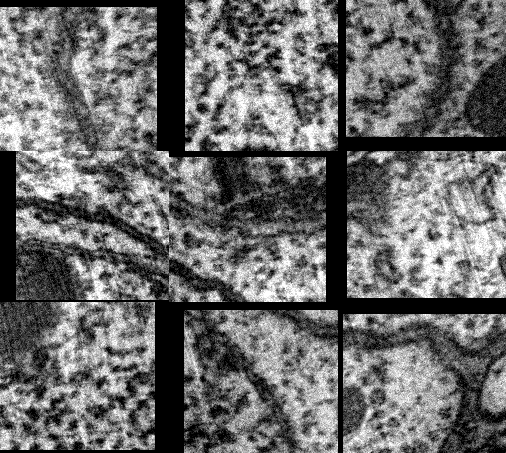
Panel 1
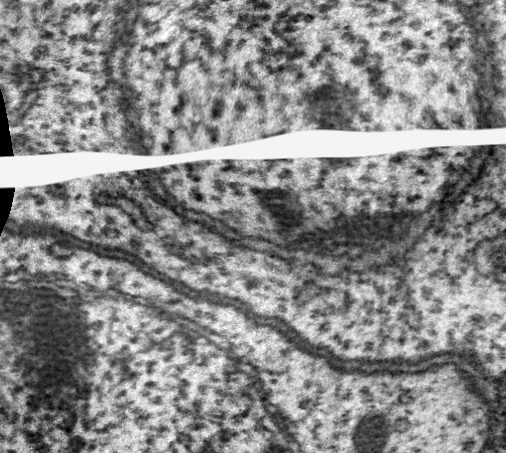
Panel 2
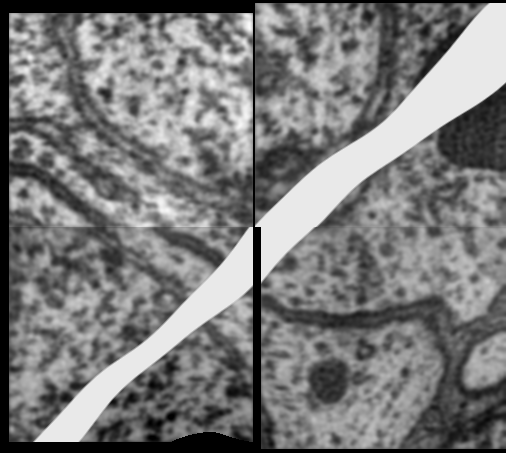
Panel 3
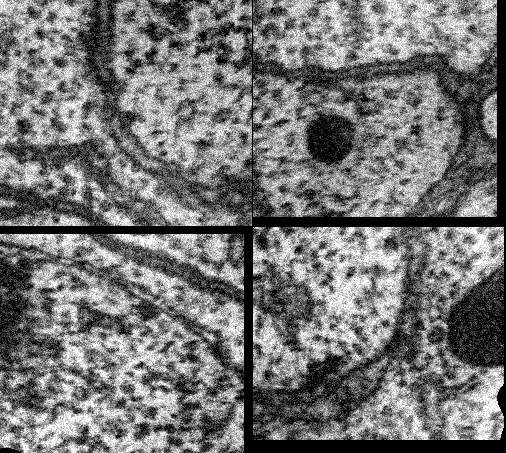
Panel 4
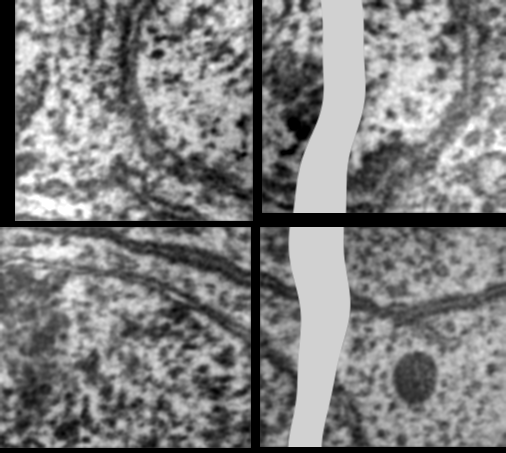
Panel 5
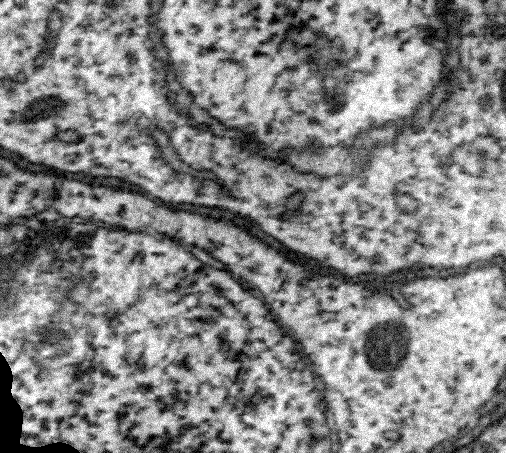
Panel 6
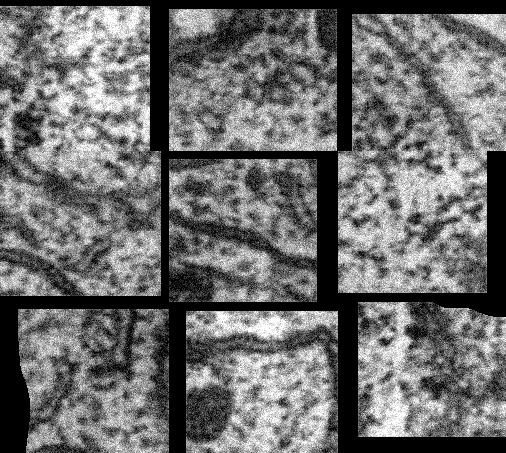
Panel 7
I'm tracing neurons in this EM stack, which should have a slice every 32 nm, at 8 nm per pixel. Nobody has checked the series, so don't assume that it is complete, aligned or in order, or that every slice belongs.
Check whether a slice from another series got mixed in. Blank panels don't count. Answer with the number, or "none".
none

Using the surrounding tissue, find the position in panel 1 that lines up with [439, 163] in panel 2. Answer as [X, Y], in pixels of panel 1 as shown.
[393, 105]

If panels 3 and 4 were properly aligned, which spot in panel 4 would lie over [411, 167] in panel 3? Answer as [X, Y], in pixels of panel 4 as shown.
[424, 367]

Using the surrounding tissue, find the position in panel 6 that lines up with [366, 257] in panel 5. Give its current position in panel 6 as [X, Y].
[335, 225]

